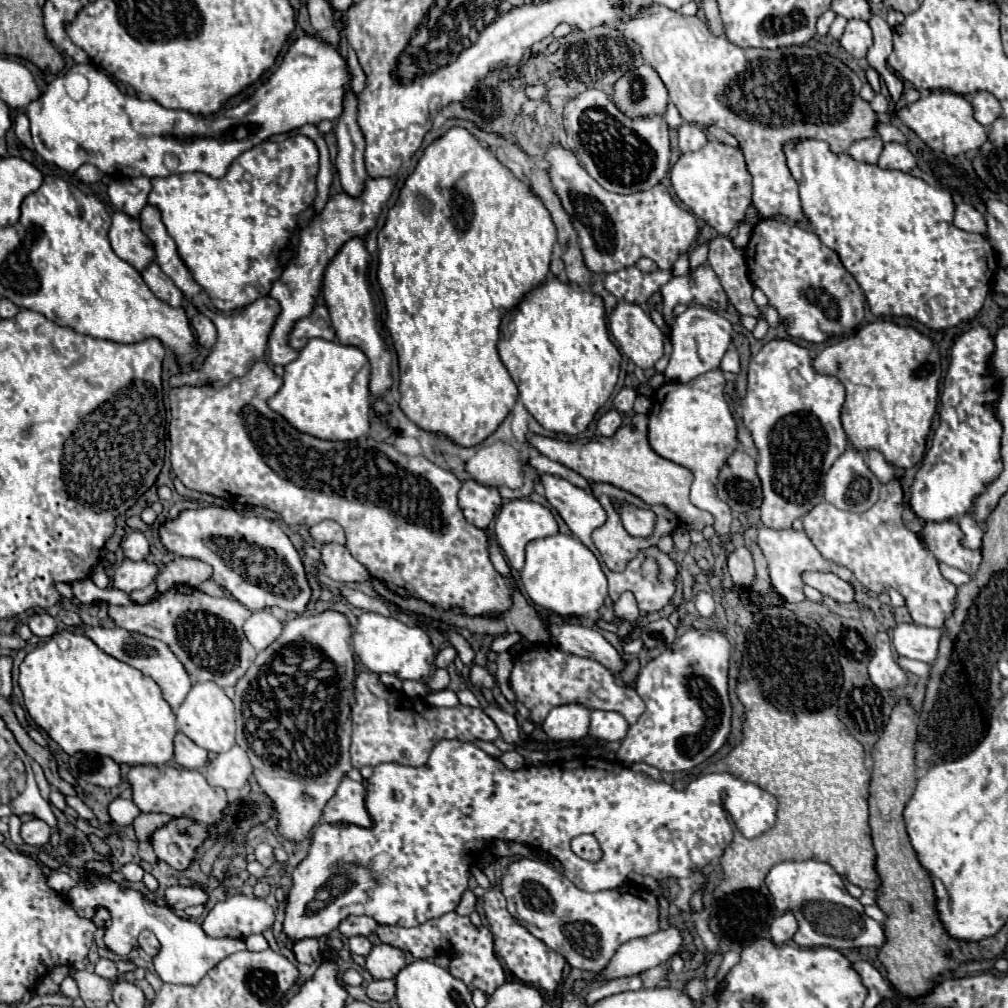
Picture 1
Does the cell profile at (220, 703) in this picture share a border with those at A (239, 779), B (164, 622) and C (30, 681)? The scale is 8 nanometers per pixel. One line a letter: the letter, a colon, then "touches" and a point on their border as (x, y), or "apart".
A: touches (223, 751)
B: touches (213, 682)
C: touches (174, 721)

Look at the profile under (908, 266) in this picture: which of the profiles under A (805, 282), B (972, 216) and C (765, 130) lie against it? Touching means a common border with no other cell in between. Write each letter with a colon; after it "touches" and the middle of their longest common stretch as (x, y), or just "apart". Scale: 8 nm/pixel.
A: touches (841, 264)
B: touches (962, 228)
C: touches (789, 168)

